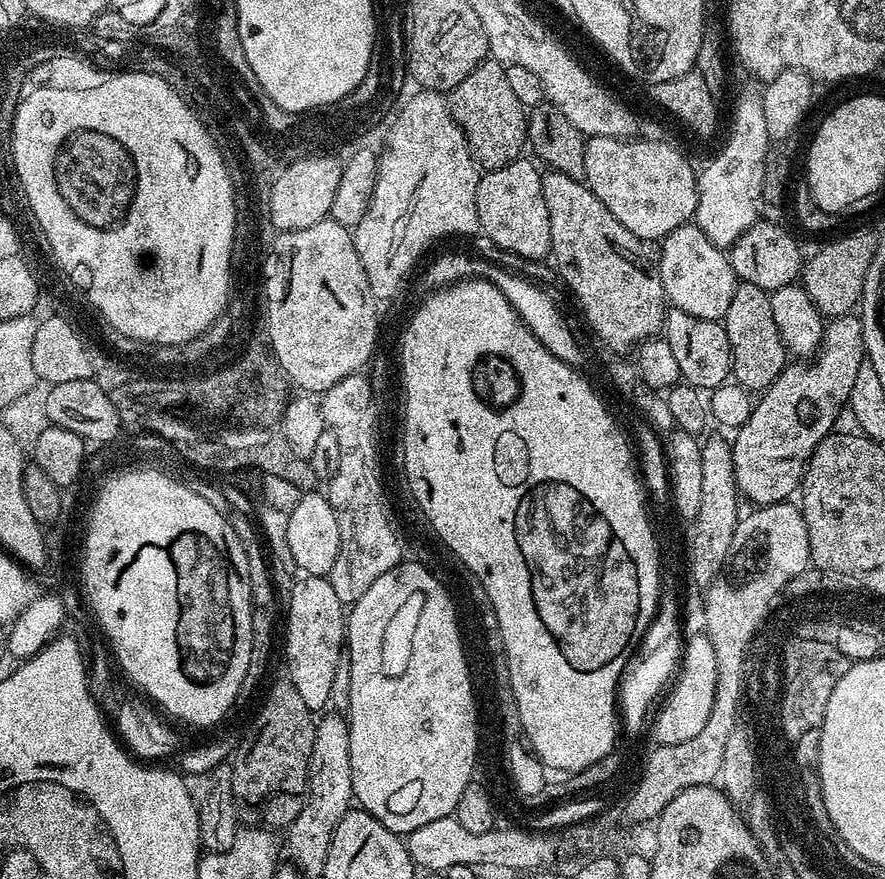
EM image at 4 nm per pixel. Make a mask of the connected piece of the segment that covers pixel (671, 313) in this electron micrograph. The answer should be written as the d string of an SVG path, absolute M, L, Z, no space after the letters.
M669 307L664 317L663 339L670 342L670 350L678 361L680 379L699 390L711 390L729 383L732 376L730 338L726 338L723 323L710 318L694 318L686 310Z

